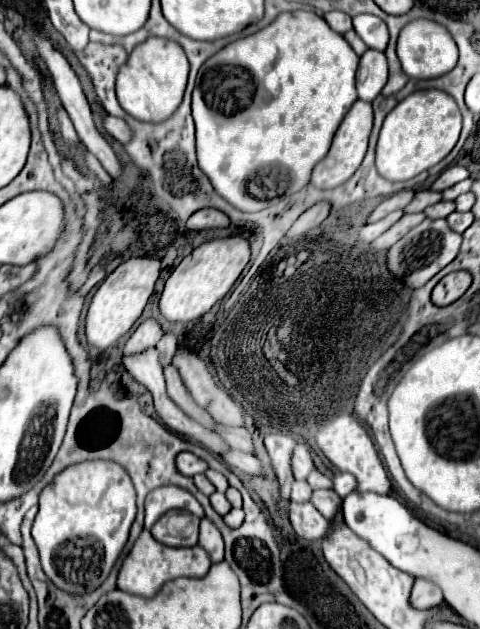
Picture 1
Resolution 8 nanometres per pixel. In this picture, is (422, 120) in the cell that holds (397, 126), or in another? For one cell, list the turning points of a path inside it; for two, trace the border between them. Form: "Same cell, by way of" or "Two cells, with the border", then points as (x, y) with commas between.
Same cell, by way of (408, 124)

